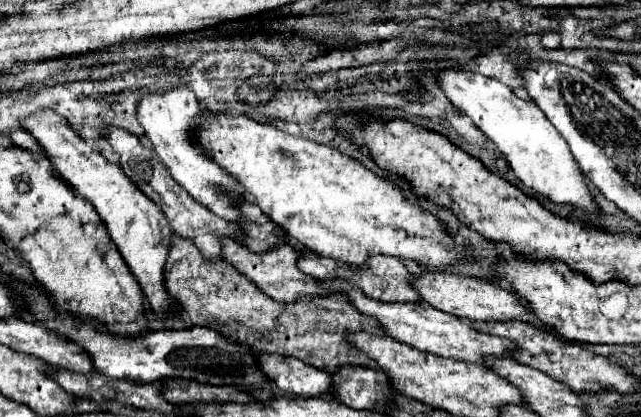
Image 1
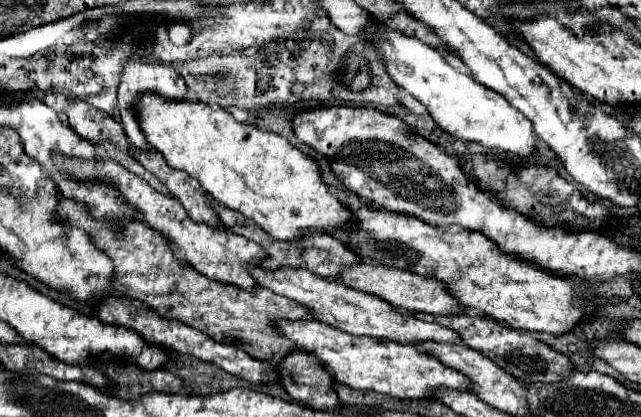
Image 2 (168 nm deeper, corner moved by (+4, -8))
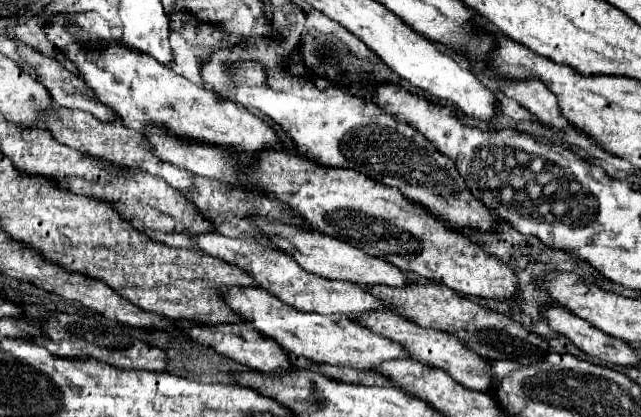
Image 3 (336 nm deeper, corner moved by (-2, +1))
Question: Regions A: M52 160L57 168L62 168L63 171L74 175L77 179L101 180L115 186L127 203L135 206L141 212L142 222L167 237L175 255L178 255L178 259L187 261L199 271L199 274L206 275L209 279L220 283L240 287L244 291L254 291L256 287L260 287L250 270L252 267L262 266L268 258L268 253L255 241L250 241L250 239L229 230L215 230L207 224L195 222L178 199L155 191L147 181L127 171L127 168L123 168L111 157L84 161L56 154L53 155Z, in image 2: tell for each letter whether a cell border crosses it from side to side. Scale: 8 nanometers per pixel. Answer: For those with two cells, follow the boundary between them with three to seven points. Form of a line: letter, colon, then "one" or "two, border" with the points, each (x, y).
A: one

